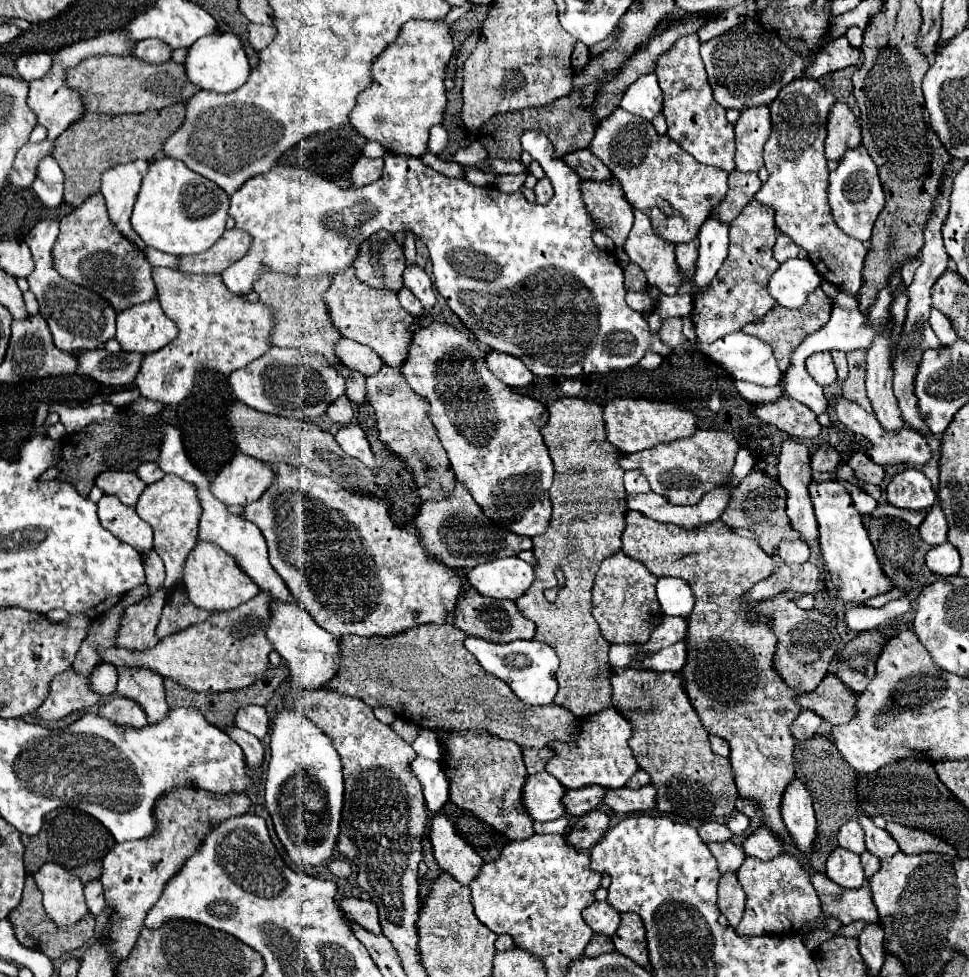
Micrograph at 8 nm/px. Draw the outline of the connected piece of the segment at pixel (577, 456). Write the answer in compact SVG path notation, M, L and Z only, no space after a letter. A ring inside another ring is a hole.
M560 398L550 408L550 420L542 428L544 444L554 462L554 484L550 488L552 518L544 534L532 538L538 566L534 566L532 586L516 600L518 610L536 624L534 640L554 648L560 658L556 672L558 694L554 704L584 718L610 702L608 648L600 634L600 626L592 616L592 584L600 562L620 550L620 534L624 530L624 470L616 464L620 452L608 446L604 438L602 406L580 398ZM562 566L566 584L558 588L554 568ZM556 588L556 600L548 602L544 592Z

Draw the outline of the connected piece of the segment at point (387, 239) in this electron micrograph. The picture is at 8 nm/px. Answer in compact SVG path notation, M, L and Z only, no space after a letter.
M376 232L366 238L360 248L358 256L352 262L356 270L356 278L366 282L372 288L388 288L398 292L402 284L406 260L400 242L390 232Z

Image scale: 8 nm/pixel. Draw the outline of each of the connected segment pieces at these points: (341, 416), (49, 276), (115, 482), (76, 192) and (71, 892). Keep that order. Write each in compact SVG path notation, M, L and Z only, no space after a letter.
M344 396L344 398L338 398L336 402L332 402L332 406L326 410L328 418L340 426L346 426L352 422L354 418L354 410L350 406L350 400Z
M41 220L28 232L26 244L36 262L34 272L28 276L28 284L30 284L30 290L36 294L36 300L40 304L40 314L46 318L46 322L52 330L52 336L56 340L56 346L64 352L72 352L72 350L80 350L80 348L92 350L92 348L98 348L100 344L104 344L106 340L114 338L116 312L104 298L100 298L98 294L94 294L82 286L68 282L54 270L50 250L54 246L58 234L59 221L56 220Z
M108 470L96 478L96 486L104 494L114 494L122 500L126 506L134 506L138 502L138 496L146 488L146 484L138 478L136 472L116 472Z
M184 104L166 106L162 110L126 114L126 116L102 116L102 114L84 114L80 120L72 122L64 134L58 136L52 156L60 164L66 182L64 182L64 202L70 206L80 206L86 198L100 192L100 178L106 170L134 162L134 160L152 160L156 152L162 150L164 142L182 126L186 118Z
M44 864L34 880L44 896L44 910L56 926L72 926L88 914L82 882L62 866Z

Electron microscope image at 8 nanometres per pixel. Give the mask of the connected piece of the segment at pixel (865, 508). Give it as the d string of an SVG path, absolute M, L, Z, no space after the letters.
M837 478L837 481L844 484L844 487L848 490L852 498L854 507L861 515L870 514L873 512L877 505L877 501L873 497L855 484L849 483L840 478Z

